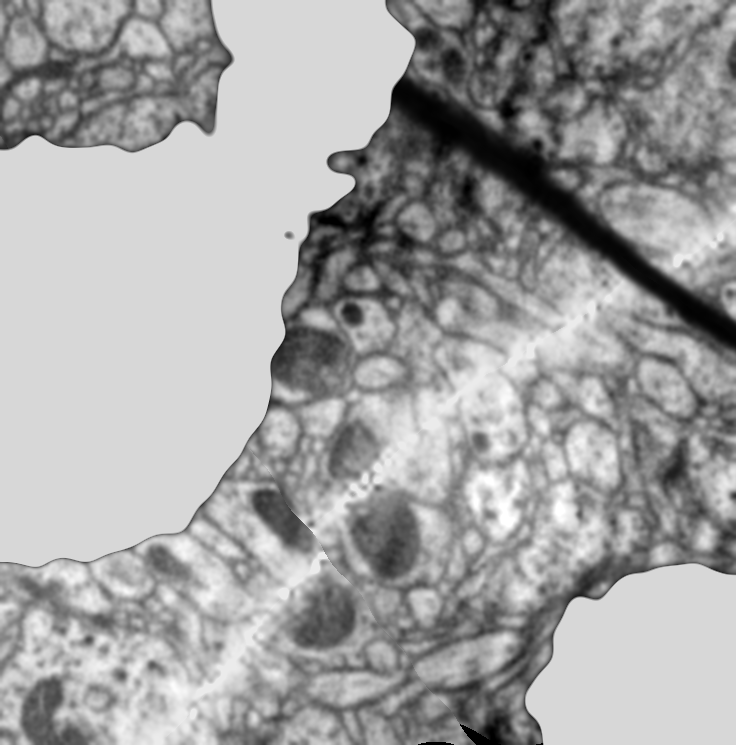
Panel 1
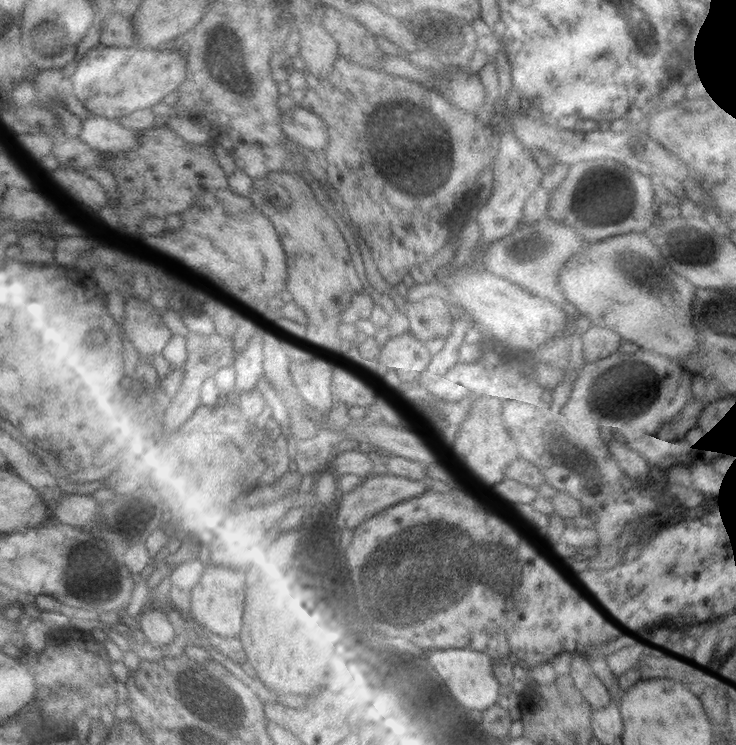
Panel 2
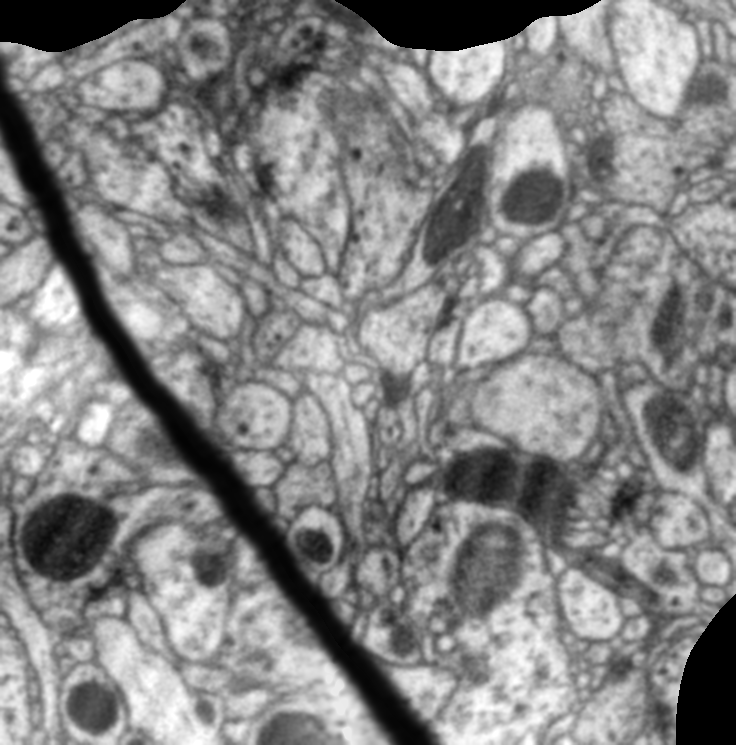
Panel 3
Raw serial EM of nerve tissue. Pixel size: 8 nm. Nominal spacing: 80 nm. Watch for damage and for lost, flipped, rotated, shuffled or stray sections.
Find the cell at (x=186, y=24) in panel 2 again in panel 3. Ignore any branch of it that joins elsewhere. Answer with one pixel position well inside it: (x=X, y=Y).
(x=21, y=270)

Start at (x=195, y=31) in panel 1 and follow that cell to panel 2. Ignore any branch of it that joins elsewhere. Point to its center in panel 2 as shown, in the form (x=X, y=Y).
(x=566, y=725)

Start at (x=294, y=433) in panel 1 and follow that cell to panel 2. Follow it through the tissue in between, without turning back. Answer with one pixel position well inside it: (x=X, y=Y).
(x=405, y=357)

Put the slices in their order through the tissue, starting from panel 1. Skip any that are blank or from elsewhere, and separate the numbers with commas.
1, 3, 2

